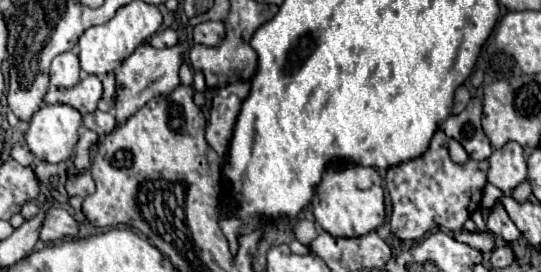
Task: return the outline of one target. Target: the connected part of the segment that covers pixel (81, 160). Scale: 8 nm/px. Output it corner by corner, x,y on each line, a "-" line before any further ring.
86,130
86,134
78,140
76,152
74,152
74,156
72,156
72,164
68,166
68,176
88,170
88,166
90,166
90,160
88,160
88,148
90,148
90,144
96,142
96,140
98,140
98,134
92,132
92,130

